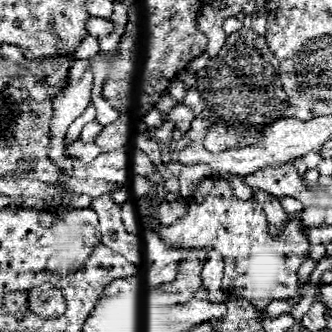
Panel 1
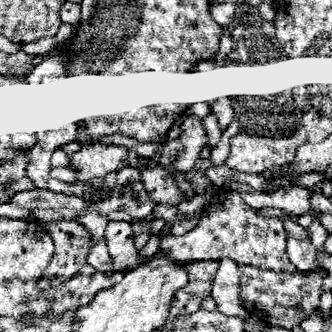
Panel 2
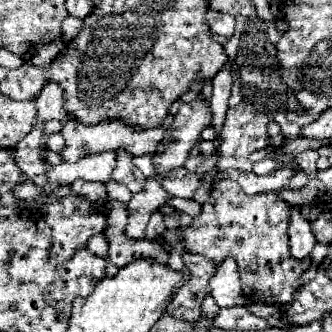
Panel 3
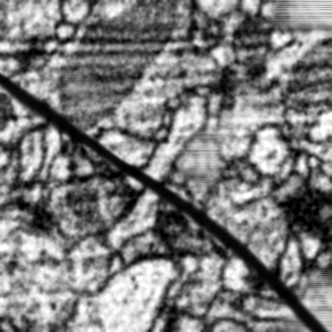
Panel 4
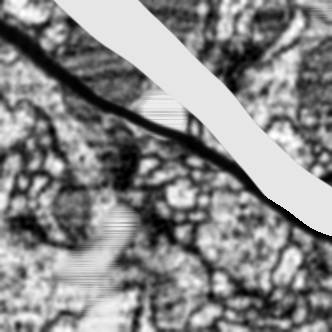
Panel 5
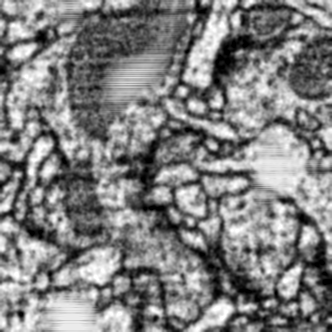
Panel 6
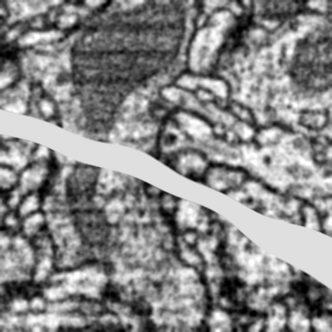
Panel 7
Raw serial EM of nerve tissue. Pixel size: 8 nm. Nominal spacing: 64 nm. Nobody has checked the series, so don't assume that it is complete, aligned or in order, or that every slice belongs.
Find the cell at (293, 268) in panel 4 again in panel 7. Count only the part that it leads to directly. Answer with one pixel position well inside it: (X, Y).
(277, 321)

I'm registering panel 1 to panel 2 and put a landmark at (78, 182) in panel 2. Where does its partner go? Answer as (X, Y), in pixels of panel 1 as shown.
(92, 161)

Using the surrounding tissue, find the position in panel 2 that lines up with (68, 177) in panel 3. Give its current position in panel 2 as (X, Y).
(71, 195)

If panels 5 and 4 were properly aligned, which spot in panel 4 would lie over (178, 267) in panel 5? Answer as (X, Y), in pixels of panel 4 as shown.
(196, 254)

